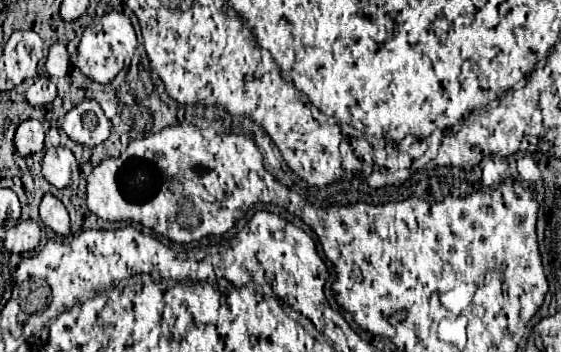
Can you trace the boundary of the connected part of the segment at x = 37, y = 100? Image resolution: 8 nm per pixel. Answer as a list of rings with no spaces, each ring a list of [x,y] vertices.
[[[39,76],[39,78],[33,82],[33,86],[27,90],[25,96],[27,96],[27,102],[29,102],[31,106],[45,106],[45,104],[53,102],[55,96],[57,96],[55,84],[53,84],[53,80],[47,78],[47,76]]]

